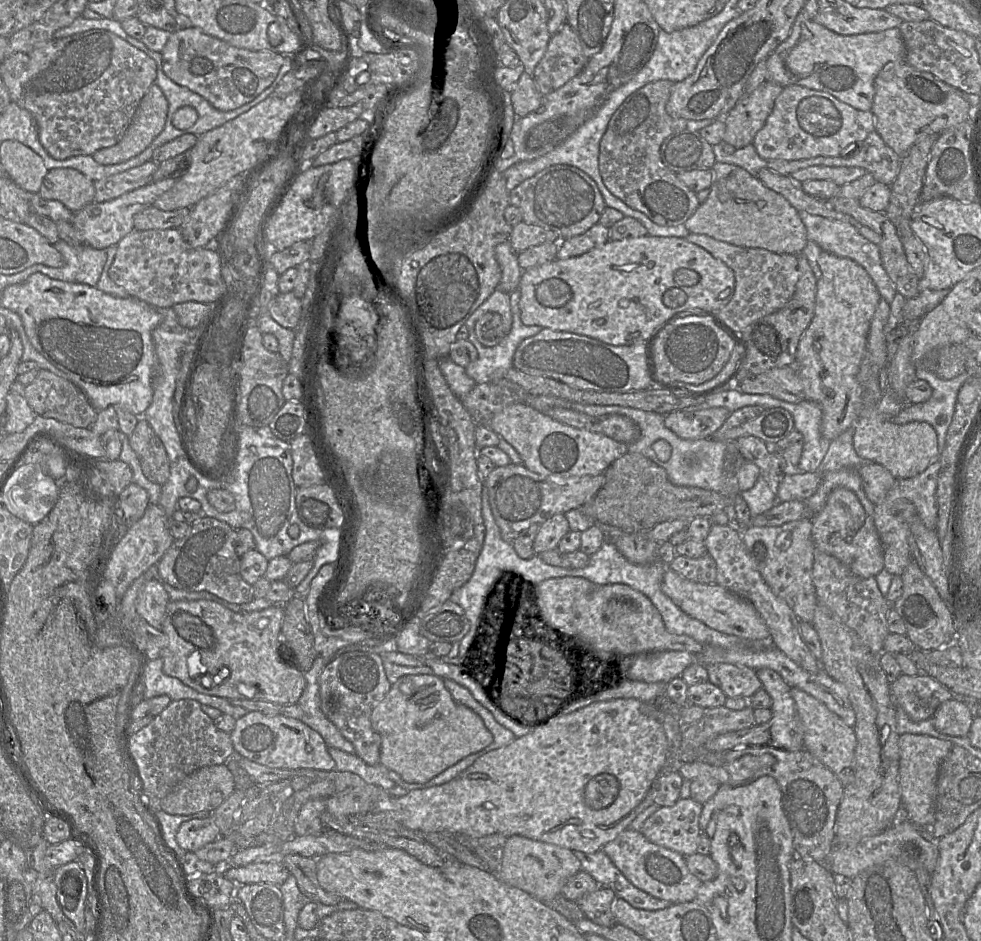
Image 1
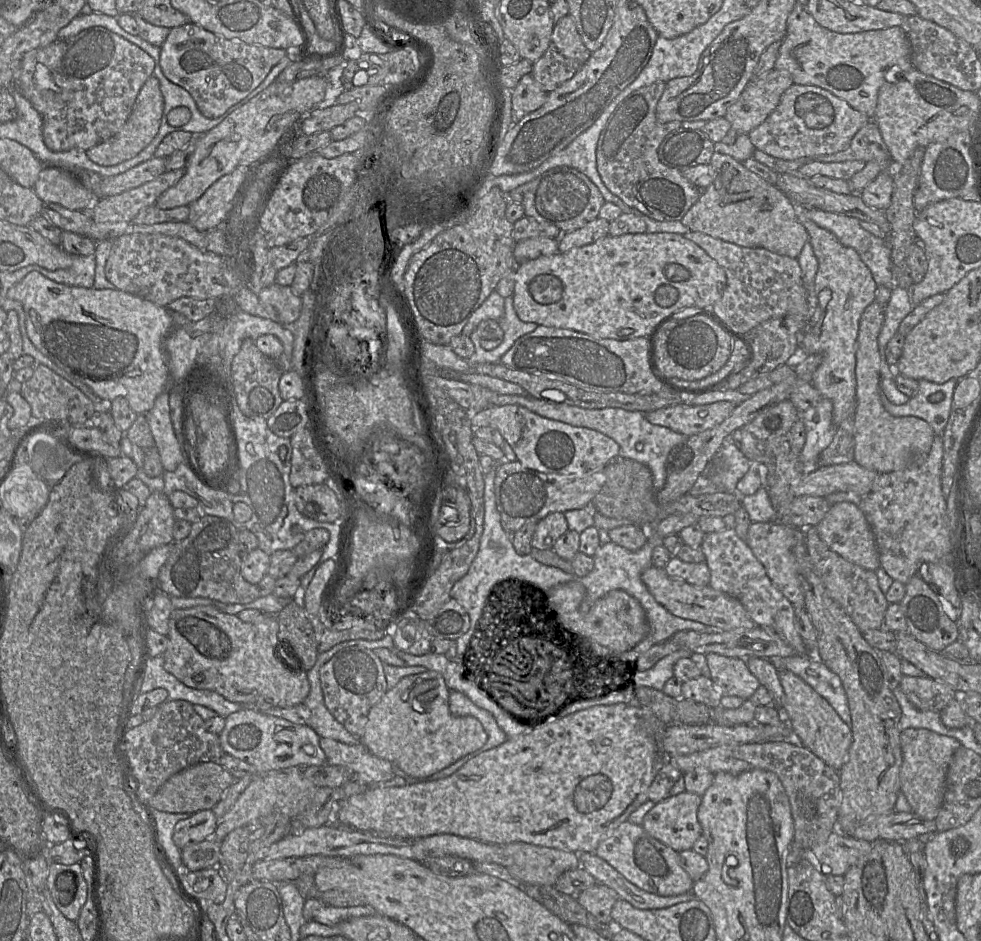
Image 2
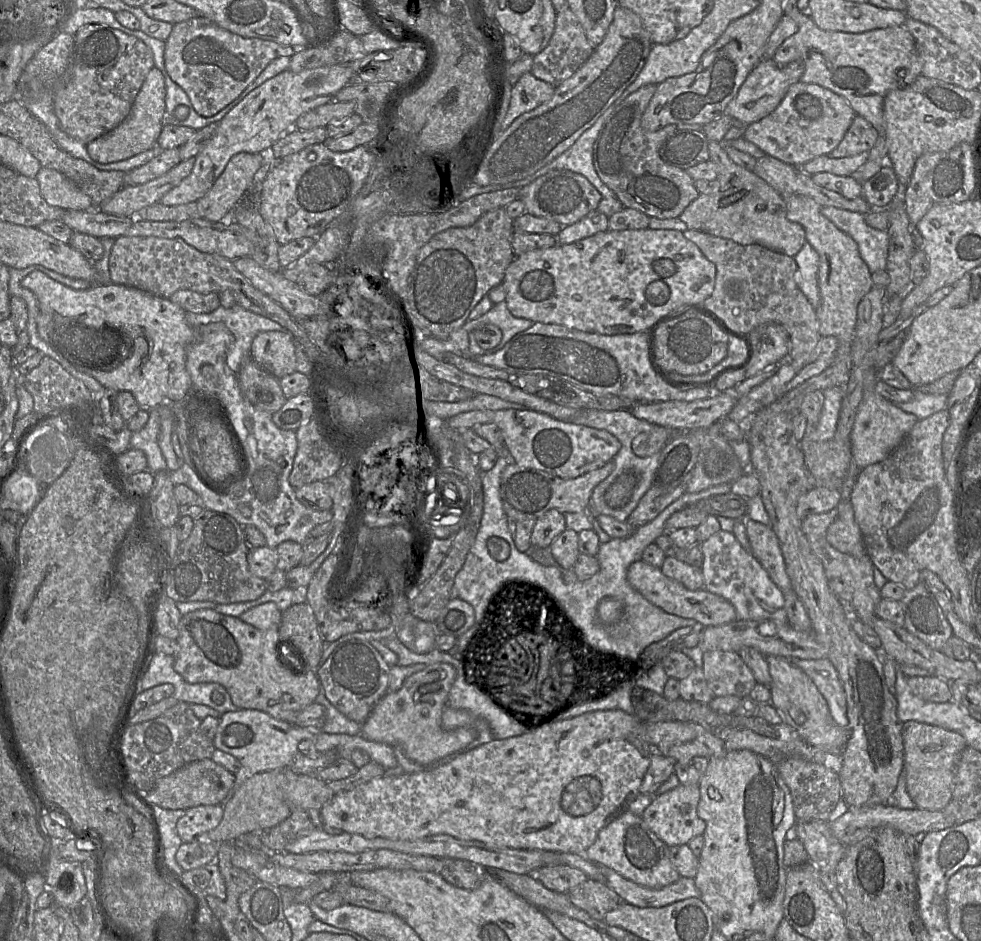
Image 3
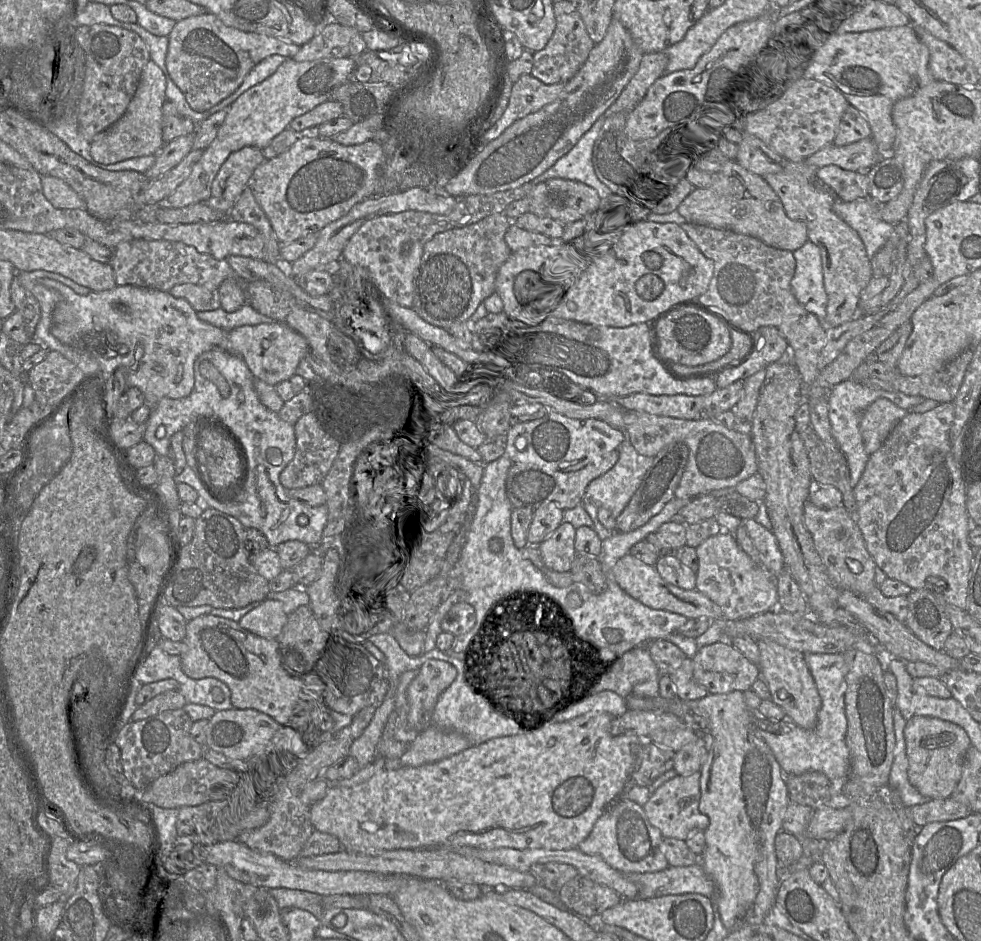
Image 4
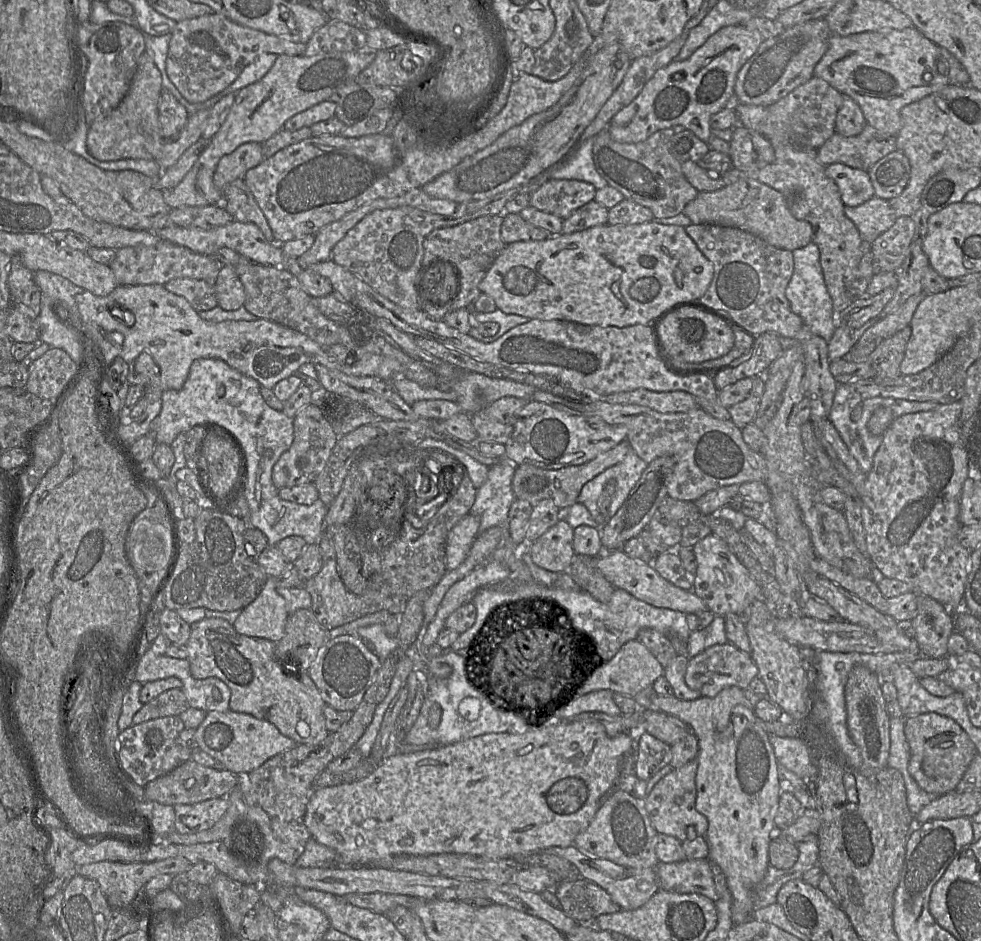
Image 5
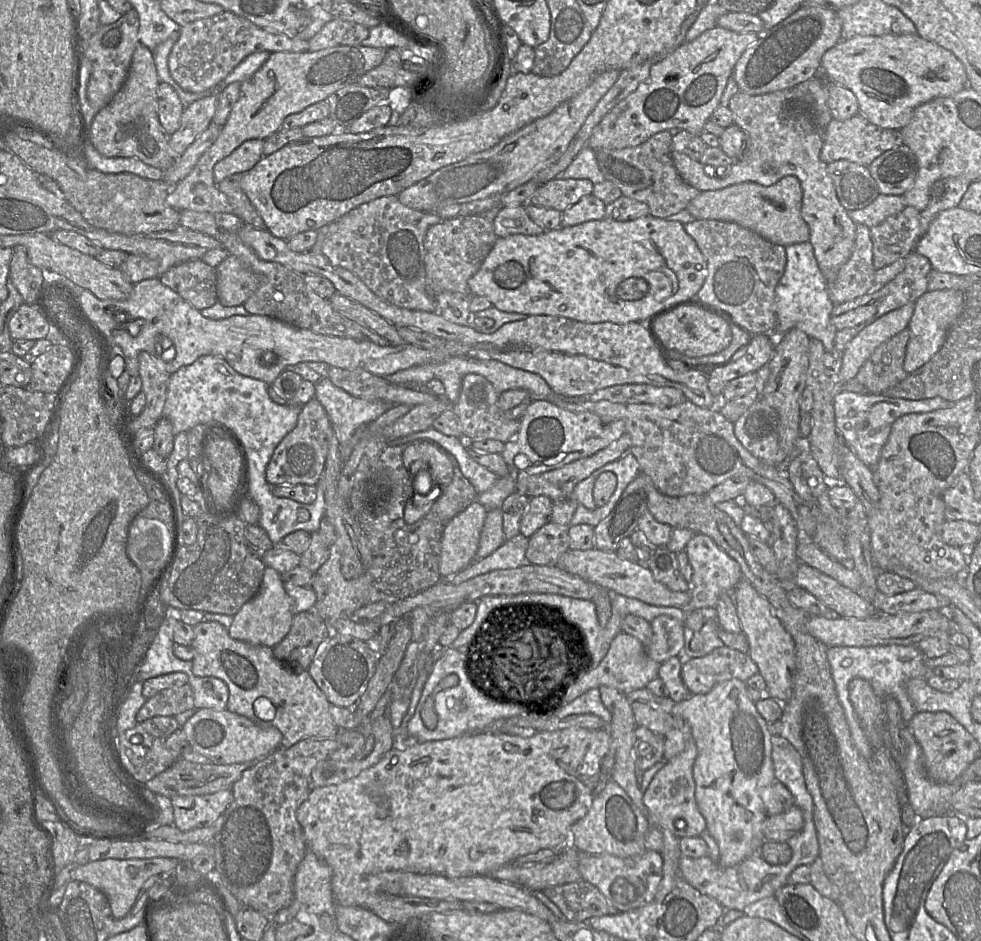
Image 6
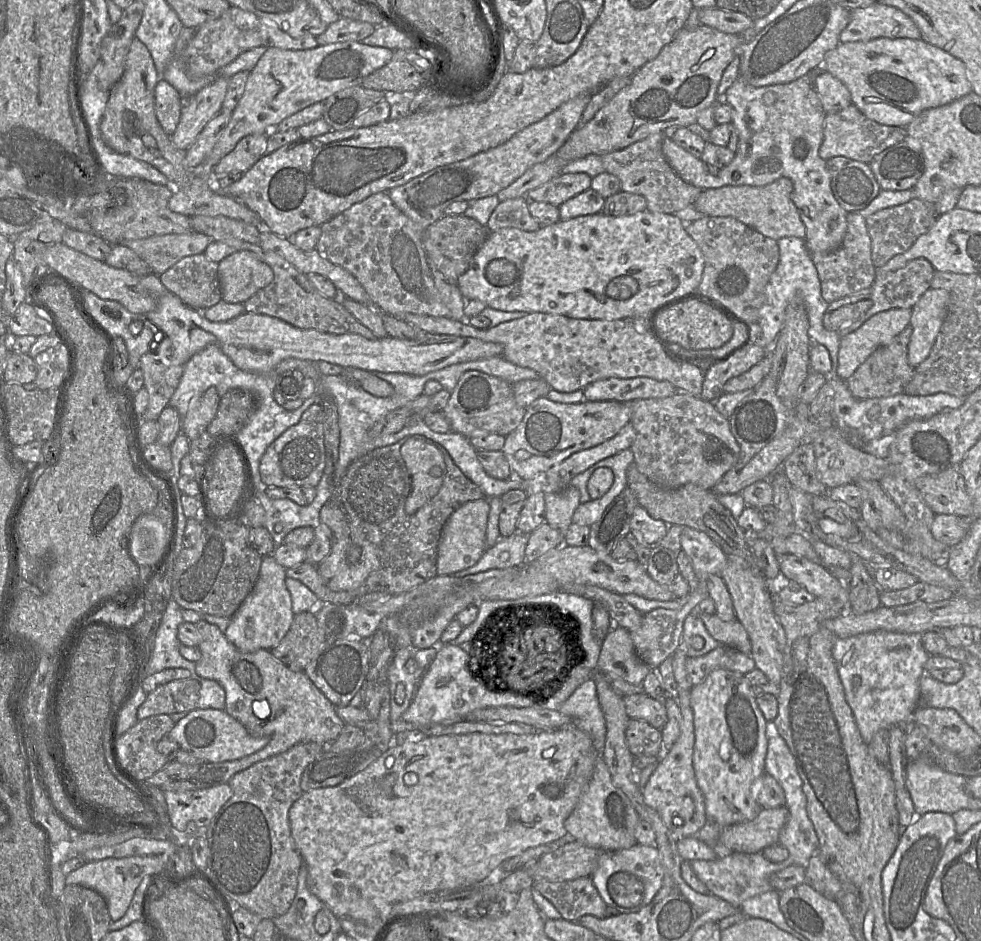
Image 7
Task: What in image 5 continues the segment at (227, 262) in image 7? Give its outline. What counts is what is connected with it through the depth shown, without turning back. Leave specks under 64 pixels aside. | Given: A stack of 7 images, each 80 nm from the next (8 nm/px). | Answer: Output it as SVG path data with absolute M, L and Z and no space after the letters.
M223 265L215 281L218 306L226 311L238 310L246 300L244 286L235 266Z

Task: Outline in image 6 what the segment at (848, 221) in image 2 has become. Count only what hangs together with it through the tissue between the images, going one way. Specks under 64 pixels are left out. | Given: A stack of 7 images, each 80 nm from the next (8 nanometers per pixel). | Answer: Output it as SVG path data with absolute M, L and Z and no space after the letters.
M878 194L866 207L849 210L848 215L855 224L864 224L871 228L886 218L897 214L904 208L903 195Z

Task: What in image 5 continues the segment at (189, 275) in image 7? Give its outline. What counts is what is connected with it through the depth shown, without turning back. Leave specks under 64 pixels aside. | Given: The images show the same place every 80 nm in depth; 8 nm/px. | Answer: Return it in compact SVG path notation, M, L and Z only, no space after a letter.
M175 278L163 286L169 292L184 297L197 312L201 312L218 306L215 281Z

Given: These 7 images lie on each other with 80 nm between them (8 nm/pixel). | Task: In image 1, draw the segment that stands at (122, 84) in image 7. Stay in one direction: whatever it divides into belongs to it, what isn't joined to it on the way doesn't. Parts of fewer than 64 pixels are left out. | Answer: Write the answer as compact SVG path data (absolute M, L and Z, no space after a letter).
M152 84L141 99L121 139L91 156L100 165L125 162L145 150L164 128L168 102L157 84Z

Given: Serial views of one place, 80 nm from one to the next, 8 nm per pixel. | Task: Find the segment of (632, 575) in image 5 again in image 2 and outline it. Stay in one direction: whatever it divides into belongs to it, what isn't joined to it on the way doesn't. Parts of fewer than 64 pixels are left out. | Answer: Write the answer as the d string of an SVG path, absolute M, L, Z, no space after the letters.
M650 566L641 574L641 579L658 603L672 614L713 627L713 630L751 629L756 623L750 618L742 603L709 585L695 586L669 575L665 568Z

